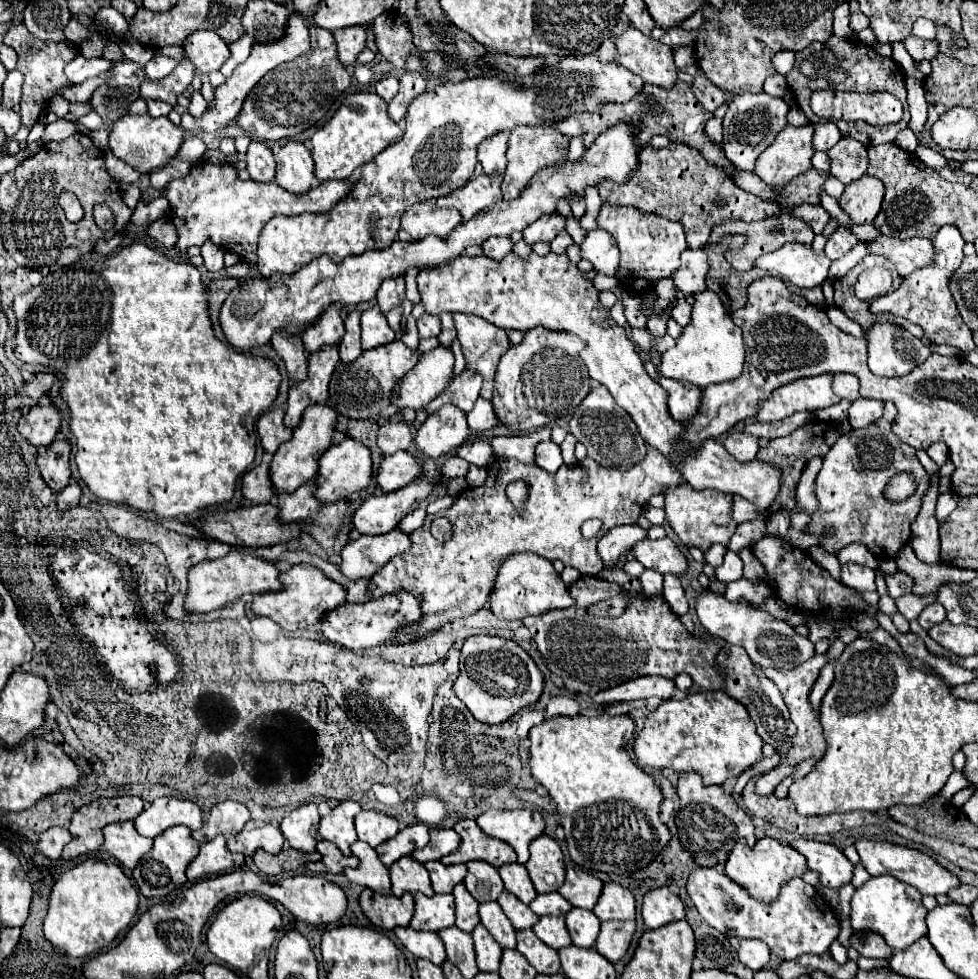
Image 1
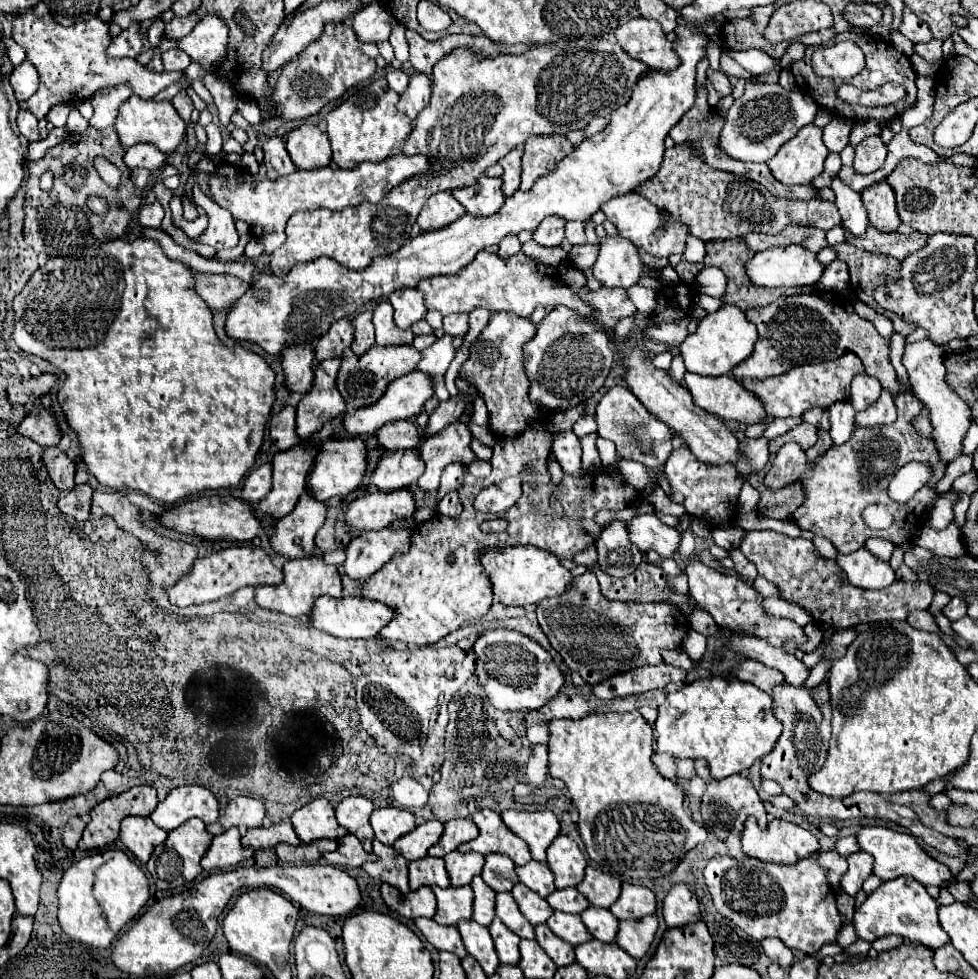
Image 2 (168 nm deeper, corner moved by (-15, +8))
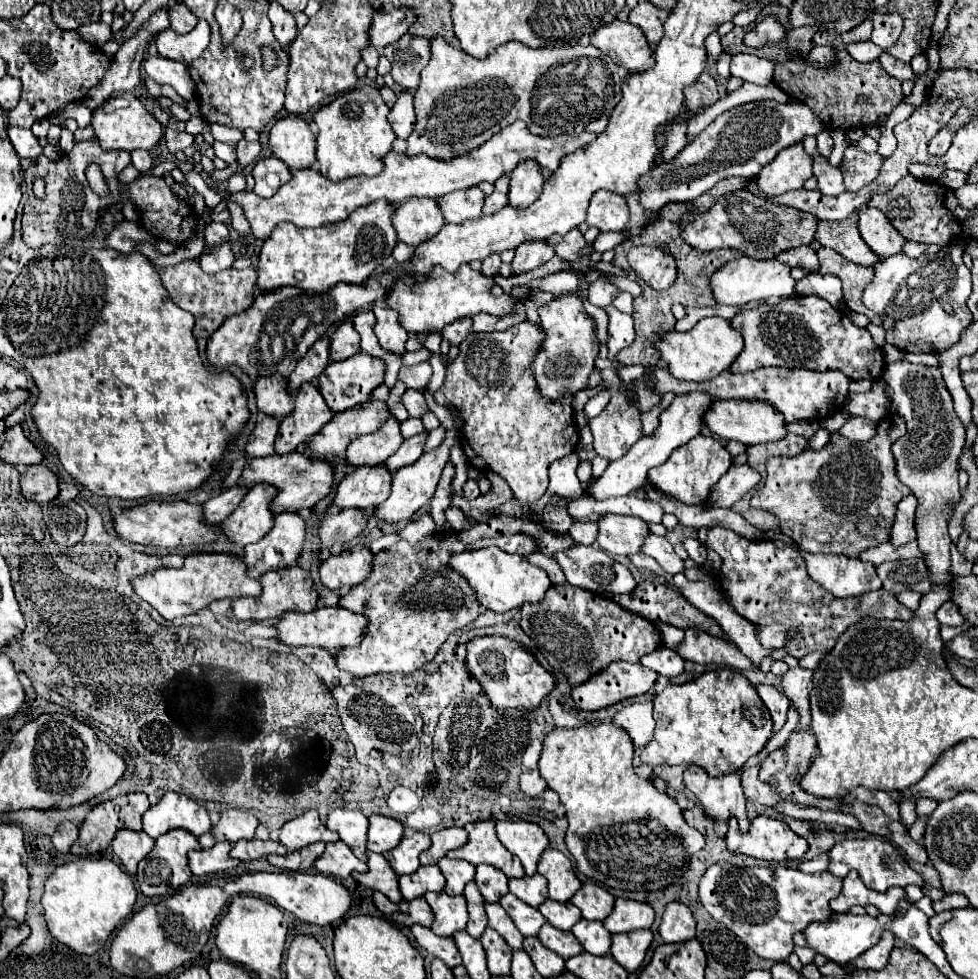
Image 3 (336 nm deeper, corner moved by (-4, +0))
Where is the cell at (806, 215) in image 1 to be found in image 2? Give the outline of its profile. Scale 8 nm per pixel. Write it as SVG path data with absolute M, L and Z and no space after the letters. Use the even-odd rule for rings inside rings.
M680 143L672 149L666 149L660 171L652 179L638 185L634 191L642 193L648 201L672 213L674 217L680 217L686 225L690 225L692 235L702 241L738 239L750 231L780 233L780 229L784 229L790 223L812 225L824 231L842 225L840 213L832 201L776 199L760 183L748 181L746 177L738 177L728 171L708 167L704 157L700 157L698 149L690 143Z

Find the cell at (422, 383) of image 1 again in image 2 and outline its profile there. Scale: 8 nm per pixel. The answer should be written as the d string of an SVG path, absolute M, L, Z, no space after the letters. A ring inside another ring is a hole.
M410 371L402 377L398 377L396 381L392 381L392 385L388 385L384 397L370 407L362 407L358 409L354 415L346 415L344 417L344 427L350 435L374 435L382 425L386 425L388 421L398 421L398 419L408 419L410 415L418 415L424 407L424 403L434 397L434 381L428 373L424 371Z

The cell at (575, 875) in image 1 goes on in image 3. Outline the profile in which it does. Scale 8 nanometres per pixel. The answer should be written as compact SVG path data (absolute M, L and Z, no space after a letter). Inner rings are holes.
M585 883L581 891L577 891L571 899L575 907L581 909L583 919L587 921L605 921L609 913L613 911L615 899L599 885L595 883Z

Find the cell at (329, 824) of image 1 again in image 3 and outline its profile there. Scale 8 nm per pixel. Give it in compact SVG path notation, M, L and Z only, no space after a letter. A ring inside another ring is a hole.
M333 809L325 821L325 827L331 831L337 831L341 835L341 841L353 849L353 853L367 861L367 817L361 811L349 811L349 809Z

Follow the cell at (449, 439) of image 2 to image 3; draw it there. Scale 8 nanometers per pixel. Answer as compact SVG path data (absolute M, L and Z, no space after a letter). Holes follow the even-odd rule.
M451 429L447 431L445 435L445 441L441 443L439 449L435 451L429 451L429 453L423 453L413 465L405 467L405 469L399 469L397 473L393 473L393 481L391 481L391 495L379 503L375 507L375 517L379 521L385 521L385 523L401 523L401 521L411 521L433 497L435 489L437 489L437 483L439 483L439 477L441 477L441 471L443 467L447 465L449 461L449 449L451 445L459 443L459 431L457 429Z

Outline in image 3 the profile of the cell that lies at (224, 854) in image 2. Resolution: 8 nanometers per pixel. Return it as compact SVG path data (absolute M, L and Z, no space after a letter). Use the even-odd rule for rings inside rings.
M217 843L211 849L189 851L189 869L193 875L209 875L209 873L223 873L231 867L231 843Z

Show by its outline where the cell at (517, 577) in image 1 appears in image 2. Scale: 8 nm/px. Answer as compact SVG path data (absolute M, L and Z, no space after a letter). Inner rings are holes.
M532 545L490 549L480 557L480 563L492 577L492 589L496 599L512 607L528 607L528 605L536 605L542 599L558 597L566 593L568 585L572 585L574 579L572 573L560 565L554 553Z

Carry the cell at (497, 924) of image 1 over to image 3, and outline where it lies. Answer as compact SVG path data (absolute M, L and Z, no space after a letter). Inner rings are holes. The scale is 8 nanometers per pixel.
M487 903L485 911L487 911L487 917L489 917L489 927L495 929L509 943L511 949L515 949L515 951L523 949L523 935L513 925L507 911L499 903Z

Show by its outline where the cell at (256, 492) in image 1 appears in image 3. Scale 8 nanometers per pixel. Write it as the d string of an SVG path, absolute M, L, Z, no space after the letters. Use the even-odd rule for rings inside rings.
M231 487L219 493L217 497L209 499L207 503L203 503L203 521L207 525L219 525L225 517L229 517L229 513L233 513L233 509L241 503L245 495L247 495L247 489Z

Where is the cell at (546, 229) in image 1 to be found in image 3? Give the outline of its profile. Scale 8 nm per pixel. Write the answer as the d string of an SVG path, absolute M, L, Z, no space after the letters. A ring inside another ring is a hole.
M545 241L525 243L515 251L515 259L511 263L511 275L529 273L529 271L545 265L553 255L555 255L555 251Z

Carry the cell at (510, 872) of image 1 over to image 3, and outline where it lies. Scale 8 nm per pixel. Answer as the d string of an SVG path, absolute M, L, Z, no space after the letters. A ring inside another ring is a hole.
M539 873L523 879L509 879L509 891L531 907L539 907L547 899L547 879Z

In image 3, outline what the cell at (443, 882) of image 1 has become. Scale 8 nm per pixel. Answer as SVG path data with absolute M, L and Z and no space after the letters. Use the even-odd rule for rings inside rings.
M443 857L439 861L439 869L447 879L447 885L445 885L447 895L461 895L465 885L475 877L475 867L469 861L461 861L461 859Z

